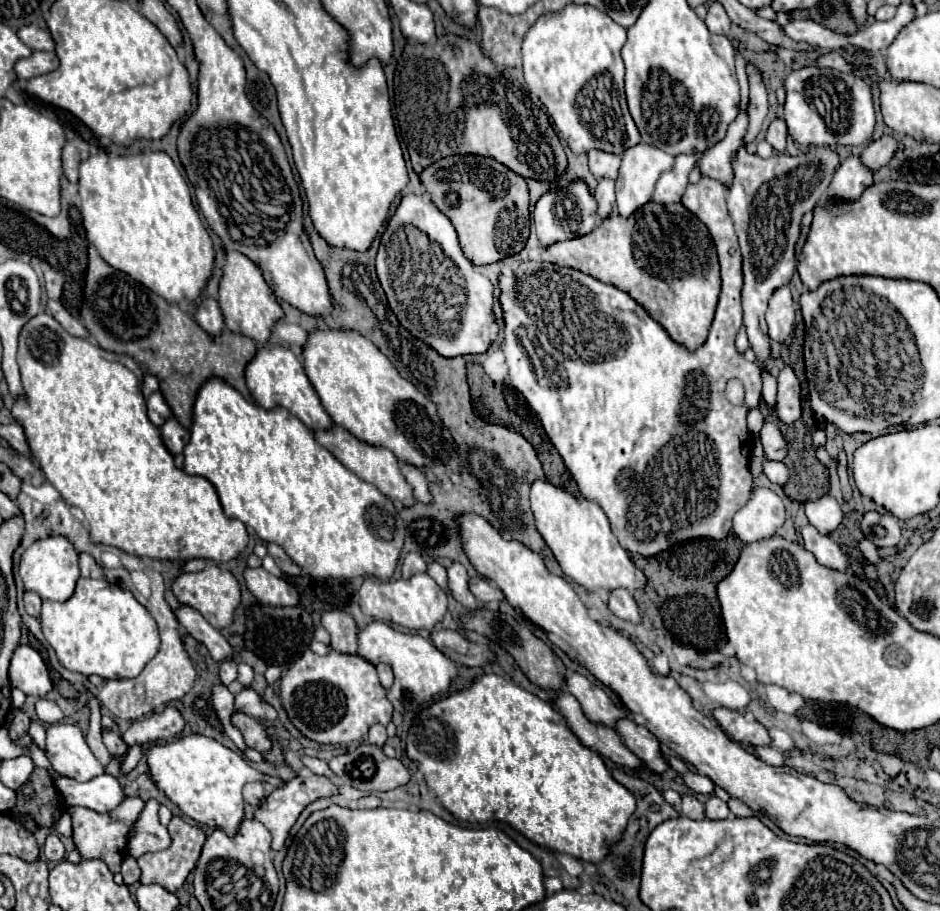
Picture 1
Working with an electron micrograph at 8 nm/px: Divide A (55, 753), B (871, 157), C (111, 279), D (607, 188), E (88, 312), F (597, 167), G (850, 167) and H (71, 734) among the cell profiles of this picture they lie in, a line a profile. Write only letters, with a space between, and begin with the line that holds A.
A H
B
C E
D
F
G

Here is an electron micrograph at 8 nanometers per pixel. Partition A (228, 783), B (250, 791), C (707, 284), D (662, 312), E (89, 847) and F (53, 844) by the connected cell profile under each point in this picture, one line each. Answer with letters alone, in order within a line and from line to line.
A
B
C D
E
F

